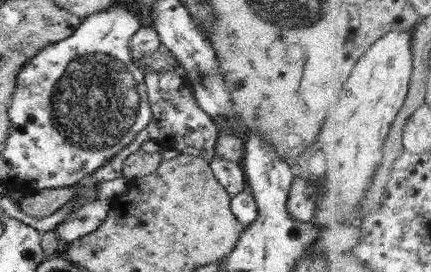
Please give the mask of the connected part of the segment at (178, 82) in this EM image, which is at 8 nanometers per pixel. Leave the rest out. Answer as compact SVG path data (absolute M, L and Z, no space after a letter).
M155 70L144 71L144 84L146 87L146 98L150 105L152 118L149 123L125 146L121 151L118 151L112 158L109 158L97 171L94 171L93 176L98 183L114 180L122 177L123 160L134 151L141 147L141 143L145 141L156 141L162 149L174 149L179 154L187 154L199 156L206 161L206 164L211 168L213 177L217 183L231 197L239 193L243 189L245 183L242 166L237 162L230 162L222 157L219 157L214 150L214 143L218 136L218 129L212 119L197 105L192 94L192 89L186 83L180 72L167 70L156 72Z

